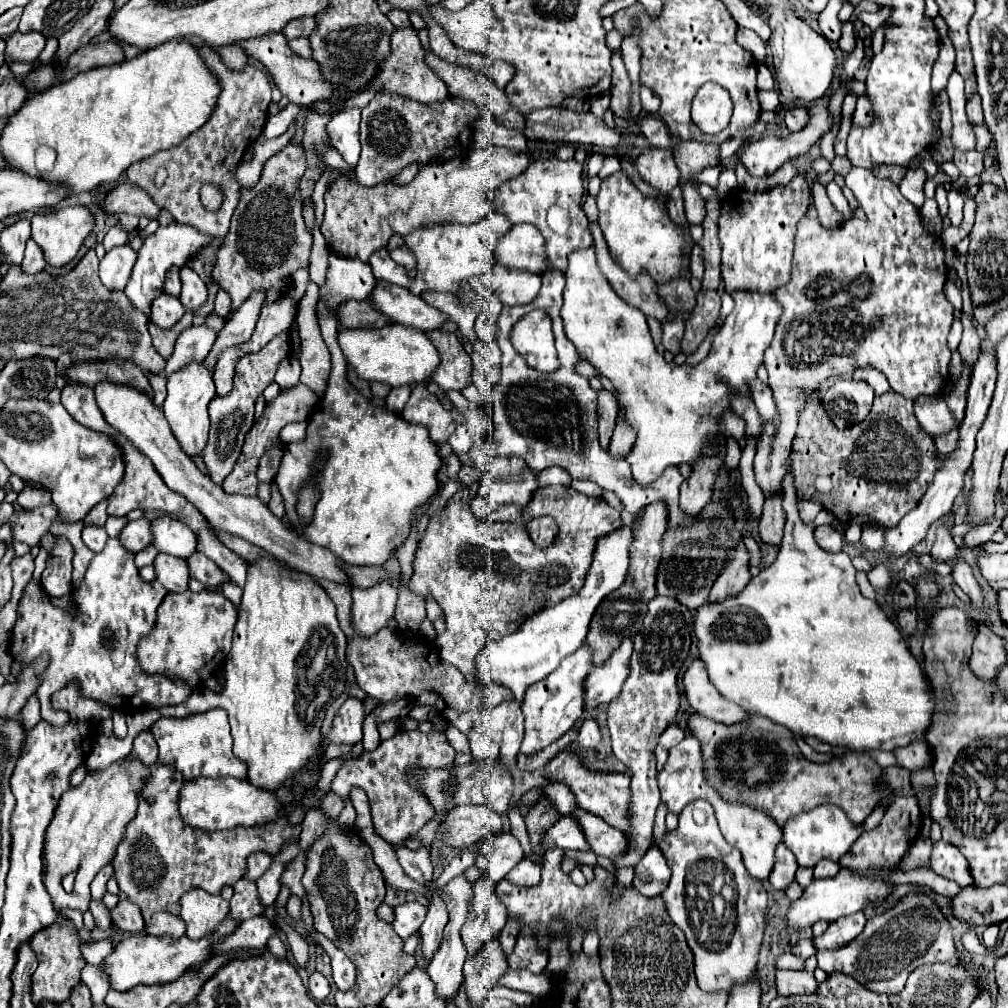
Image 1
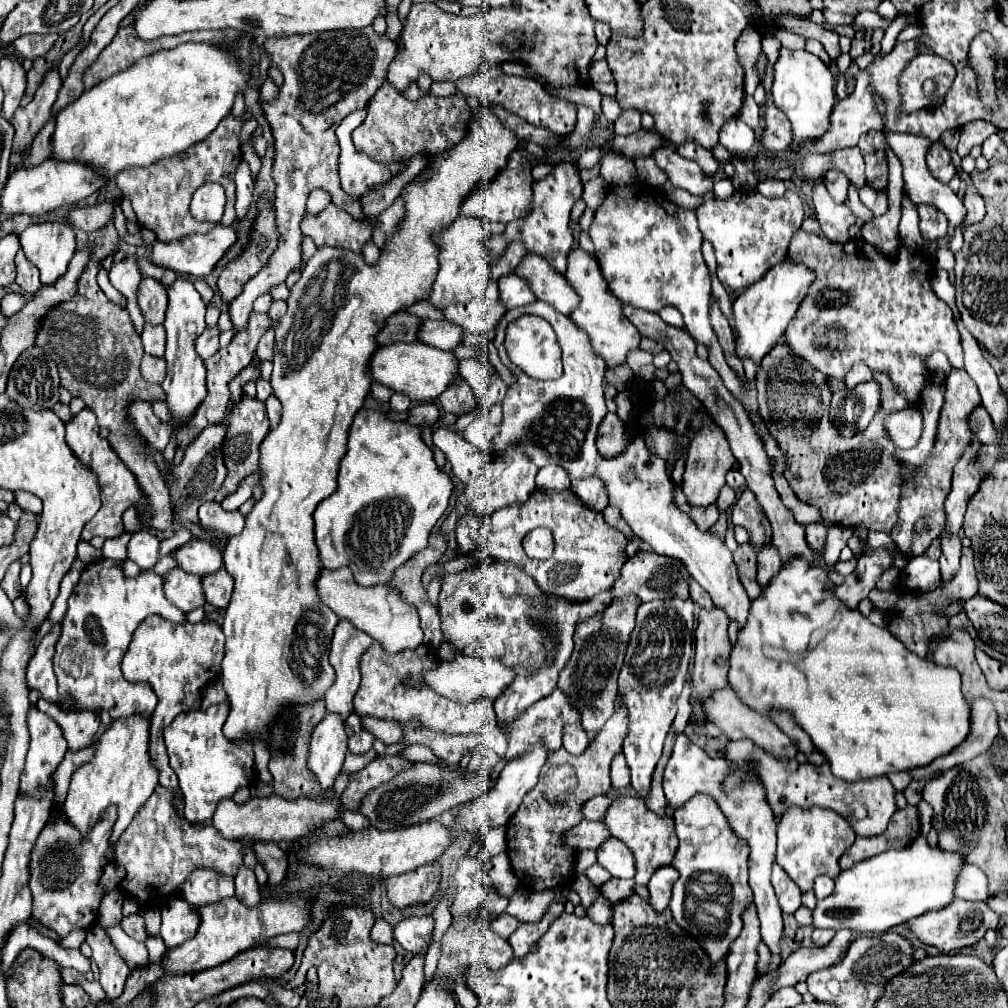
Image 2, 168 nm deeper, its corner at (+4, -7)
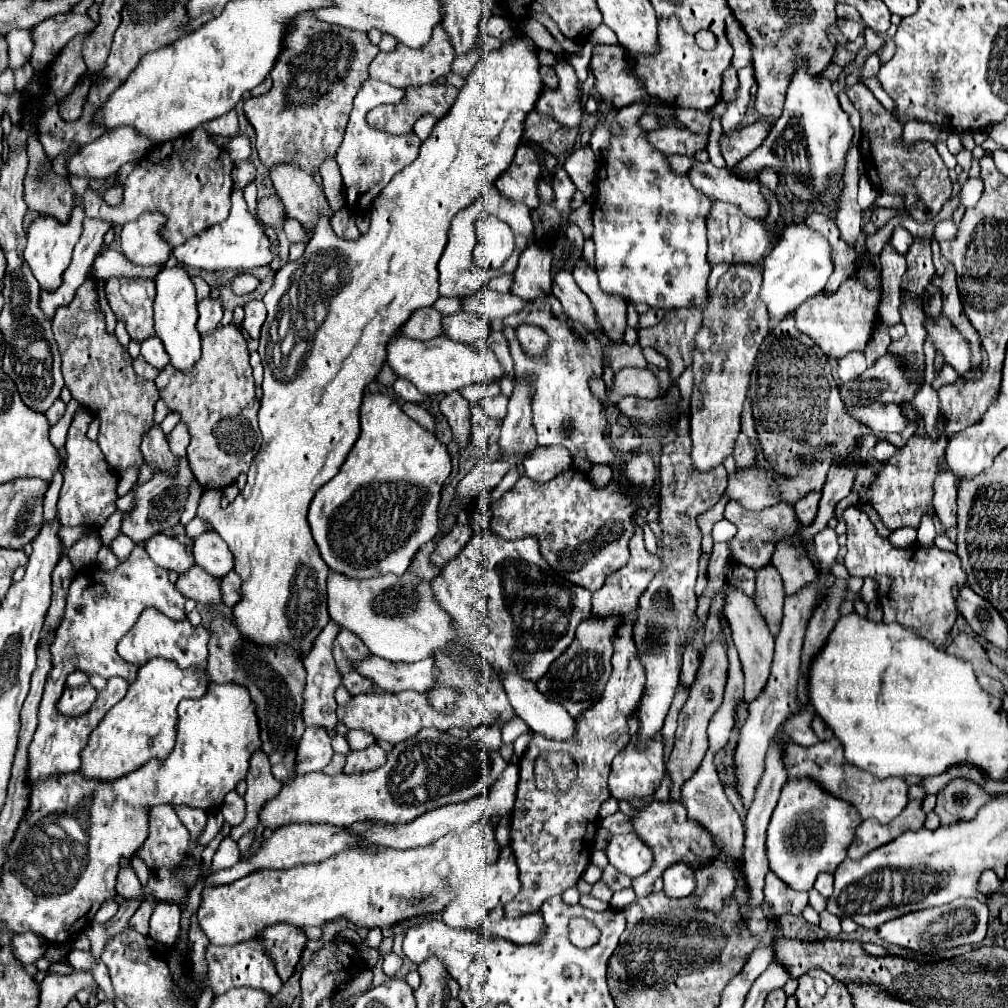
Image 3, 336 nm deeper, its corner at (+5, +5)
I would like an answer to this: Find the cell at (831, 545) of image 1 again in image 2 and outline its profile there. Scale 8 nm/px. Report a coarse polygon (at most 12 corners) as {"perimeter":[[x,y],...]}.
{"perimeter":[[806,525],[806,541],[814,553],[824,551],[826,527]]}

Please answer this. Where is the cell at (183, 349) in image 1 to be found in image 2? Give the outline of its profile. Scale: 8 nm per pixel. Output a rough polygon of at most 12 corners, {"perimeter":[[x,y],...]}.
{"perimeter":[[218,327],[196,337],[194,349],[204,361],[218,351]]}

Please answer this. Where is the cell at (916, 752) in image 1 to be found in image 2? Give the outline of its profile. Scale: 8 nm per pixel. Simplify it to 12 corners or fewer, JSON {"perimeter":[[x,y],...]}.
{"perimeter":[[974,701],[970,737],[962,749],[926,767],[910,769],[912,779],[962,765],[984,753],[998,735],[994,705]]}

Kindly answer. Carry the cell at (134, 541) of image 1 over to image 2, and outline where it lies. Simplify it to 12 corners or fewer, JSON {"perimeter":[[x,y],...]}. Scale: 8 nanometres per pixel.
{"perimeter":[[148,529],[130,537],[128,559],[142,571],[158,561],[160,539]]}

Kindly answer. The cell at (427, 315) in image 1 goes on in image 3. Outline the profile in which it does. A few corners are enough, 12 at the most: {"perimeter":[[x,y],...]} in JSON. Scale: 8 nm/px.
{"perimeter":[[475,313],[445,317],[445,335],[481,343],[491,321]]}

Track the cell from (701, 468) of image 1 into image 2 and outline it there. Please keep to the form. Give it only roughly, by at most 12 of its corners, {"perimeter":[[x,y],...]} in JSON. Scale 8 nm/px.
{"perimeter":[[706,421],[692,439],[682,491],[692,507],[718,499],[734,455]]}

